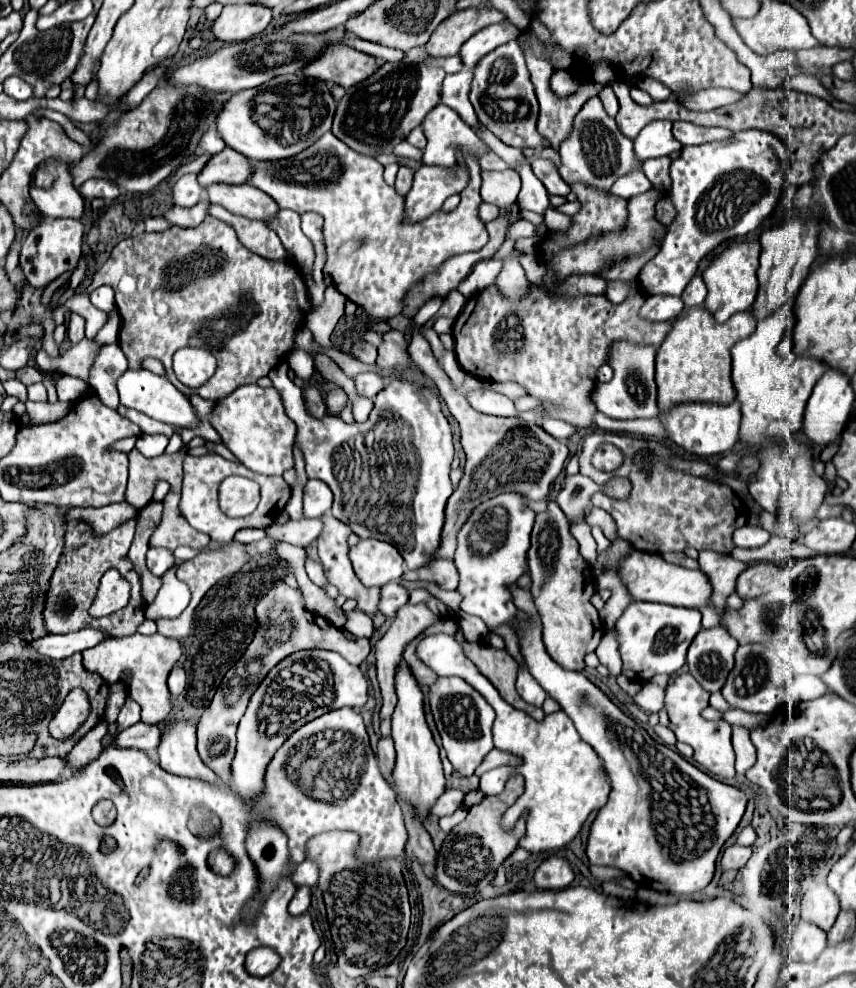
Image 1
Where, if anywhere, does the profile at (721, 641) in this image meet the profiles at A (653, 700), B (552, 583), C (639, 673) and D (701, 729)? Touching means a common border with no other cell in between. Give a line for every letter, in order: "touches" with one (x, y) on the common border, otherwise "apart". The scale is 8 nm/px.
A: apart
B: apart
C: touches (689, 646)
D: touches (698, 682)

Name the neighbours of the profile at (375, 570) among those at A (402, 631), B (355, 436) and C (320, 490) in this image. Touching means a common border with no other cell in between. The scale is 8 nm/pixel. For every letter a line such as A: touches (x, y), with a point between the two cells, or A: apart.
A: apart
B: touches (389, 543)
C: apart

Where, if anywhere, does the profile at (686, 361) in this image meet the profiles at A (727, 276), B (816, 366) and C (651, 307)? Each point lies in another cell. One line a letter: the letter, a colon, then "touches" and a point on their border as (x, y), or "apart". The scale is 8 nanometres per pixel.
A: touches (726, 319)
B: touches (731, 359)
C: touches (678, 315)

